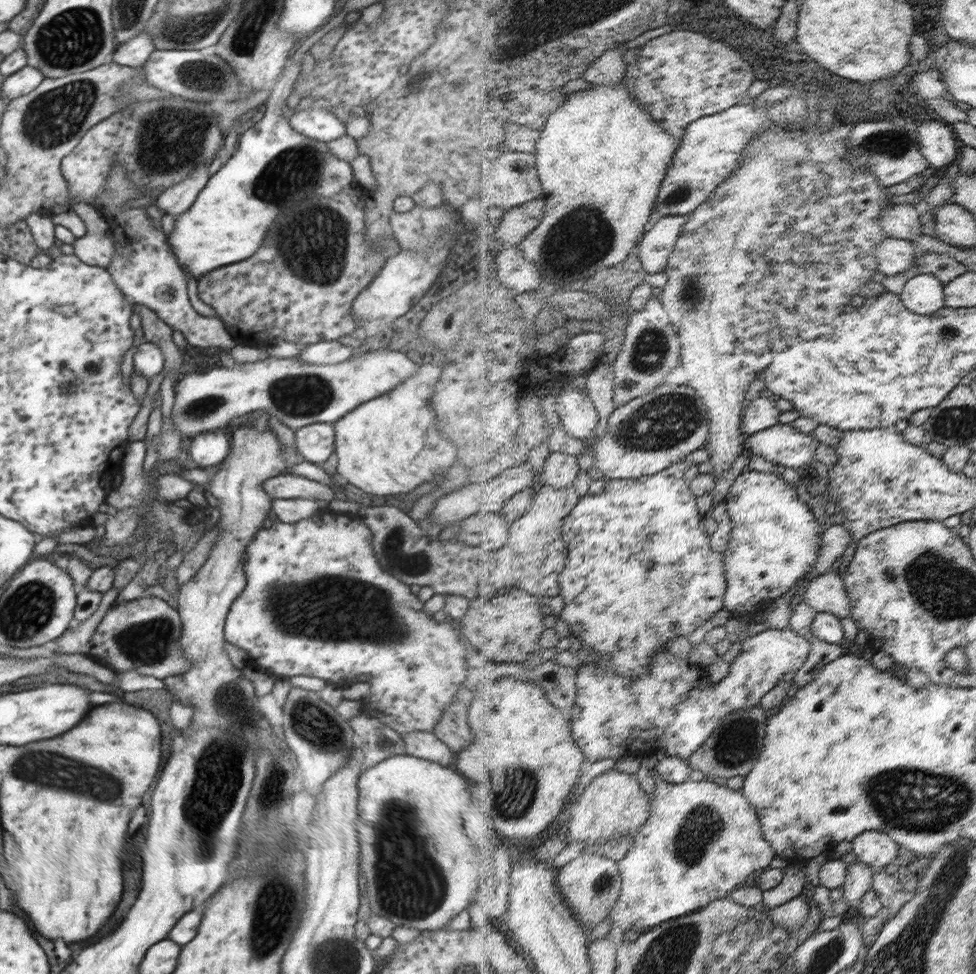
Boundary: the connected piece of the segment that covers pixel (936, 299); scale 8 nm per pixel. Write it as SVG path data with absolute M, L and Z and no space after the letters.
M918 273L906 284L902 299L914 312L934 314L945 306L945 284L934 275Z

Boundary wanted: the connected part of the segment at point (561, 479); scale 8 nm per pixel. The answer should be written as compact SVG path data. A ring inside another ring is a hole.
M551 452L544 466L544 473L540 473L538 478L538 488L546 485L556 486L558 488L569 487L578 480L580 474L580 462L578 456L566 452Z

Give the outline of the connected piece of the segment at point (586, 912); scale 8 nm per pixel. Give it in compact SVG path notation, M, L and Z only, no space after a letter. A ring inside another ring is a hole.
M584 851L559 871L558 878L562 895L566 895L568 903L574 907L574 913L586 927L586 932L590 932L598 924L602 924L606 920L606 916L612 914L617 905L616 902L622 894L620 862L614 858L608 858L602 852L587 854Z

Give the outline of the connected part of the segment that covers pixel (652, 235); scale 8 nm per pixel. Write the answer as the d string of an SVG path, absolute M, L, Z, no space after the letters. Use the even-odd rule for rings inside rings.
M692 215L666 216L651 231L646 232L639 255L649 273L661 273L667 270L684 225L691 218Z

